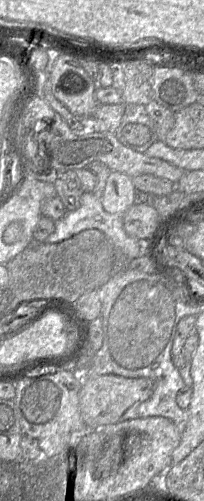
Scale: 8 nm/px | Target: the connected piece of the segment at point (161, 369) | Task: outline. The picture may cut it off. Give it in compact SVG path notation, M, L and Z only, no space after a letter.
M170 340L163 352L150 364L148 372L138 371L142 378L153 381L153 394L148 400L131 406L122 416L122 421L148 417L164 417L175 425L183 425L186 421L186 410L182 410L176 403L177 394L185 385L172 361L172 345L173 340Z

